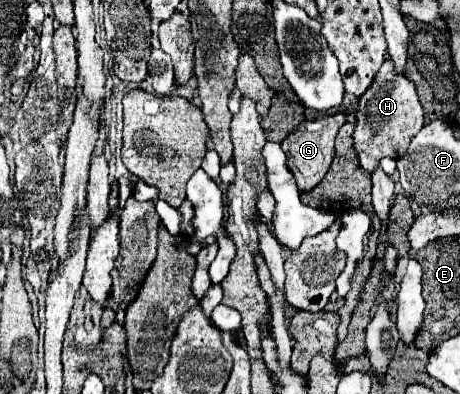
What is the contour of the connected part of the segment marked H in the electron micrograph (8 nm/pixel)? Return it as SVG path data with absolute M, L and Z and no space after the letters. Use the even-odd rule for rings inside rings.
M386 55L386 61L376 75L370 89L360 97L358 113L356 113L356 131L354 131L354 147L360 159L360 165L366 171L374 171L376 163L382 157L398 159L406 153L410 139L422 129L424 125L424 111L418 101L414 83L408 81L404 75L394 73L394 65Z

